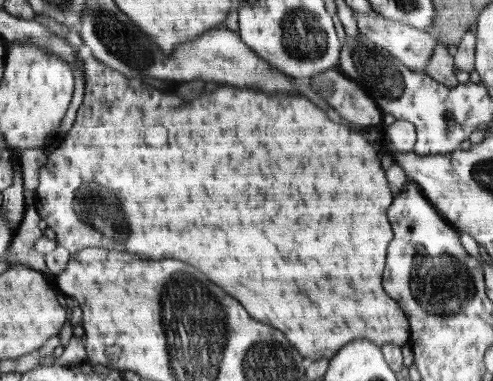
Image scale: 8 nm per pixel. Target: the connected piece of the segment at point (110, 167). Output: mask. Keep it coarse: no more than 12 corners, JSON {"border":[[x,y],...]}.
{"border":[[91,55],[37,214],[312,361],[401,347],[377,150],[307,97]]}

